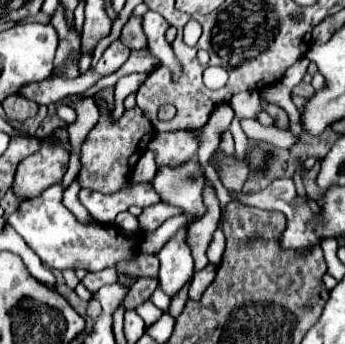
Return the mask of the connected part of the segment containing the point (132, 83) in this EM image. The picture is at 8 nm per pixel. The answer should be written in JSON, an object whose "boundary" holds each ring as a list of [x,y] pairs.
{"boundary":[[[133,73],[121,77],[115,85],[114,108],[112,116],[114,120],[119,119],[123,112],[124,99],[131,93],[137,92],[142,83],[146,80],[147,74]]]}

